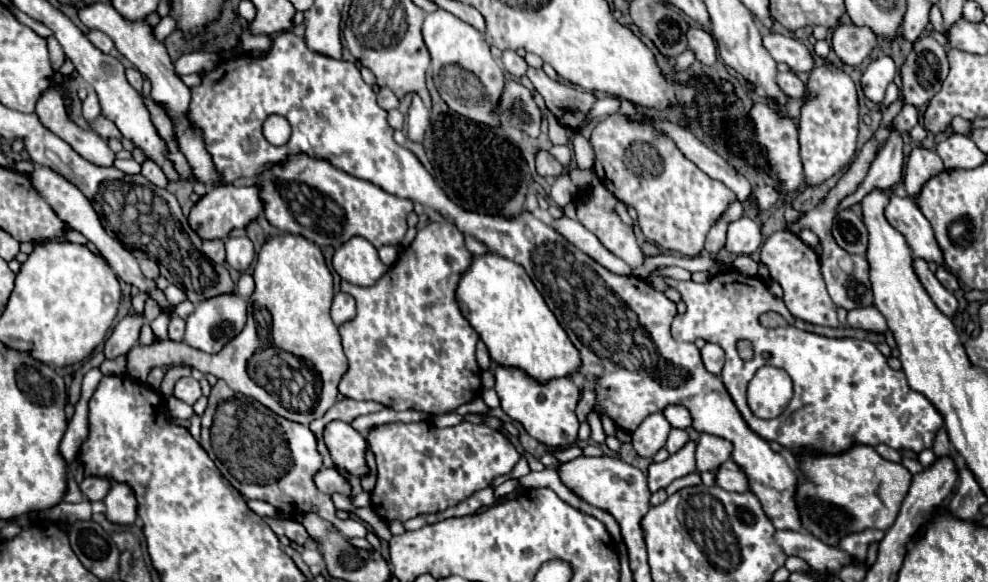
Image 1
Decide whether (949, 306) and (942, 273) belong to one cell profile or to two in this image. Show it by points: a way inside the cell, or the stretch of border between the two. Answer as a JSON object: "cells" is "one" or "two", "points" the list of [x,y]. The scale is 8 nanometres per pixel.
{"cells":"two","points":[[935,273],[937,280],[939,280],[939,282],[941,282],[941,284],[947,290],[950,290],[953,293]]}

